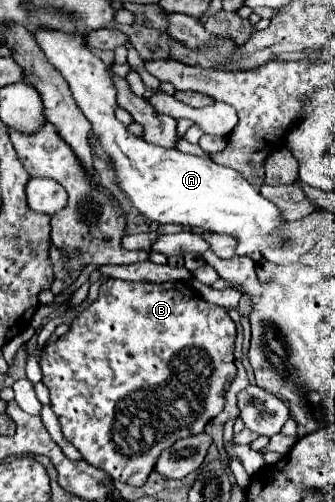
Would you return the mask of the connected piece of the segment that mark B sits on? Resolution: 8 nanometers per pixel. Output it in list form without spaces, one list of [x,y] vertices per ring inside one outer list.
[[[106,280],[100,286],[98,298],[80,314],[74,318],[70,330],[60,336],[56,342],[48,342],[42,348],[40,354],[40,370],[42,370],[42,382],[46,384],[46,388],[50,390],[50,408],[54,410],[54,414],[60,420],[62,426],[62,434],[64,438],[74,444],[84,460],[100,470],[104,470],[114,482],[126,482],[132,486],[142,486],[160,452],[170,448],[176,440],[186,438],[190,434],[200,434],[204,432],[206,424],[224,410],[224,394],[230,386],[230,382],[236,376],[236,366],[234,366],[234,338],[236,338],[236,324],[232,322],[232,318],[228,316],[228,312],[216,304],[208,304],[204,302],[188,282],[164,282],[164,284],[152,284],[152,282],[126,282],[126,280]]]

